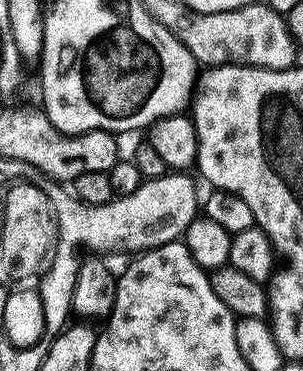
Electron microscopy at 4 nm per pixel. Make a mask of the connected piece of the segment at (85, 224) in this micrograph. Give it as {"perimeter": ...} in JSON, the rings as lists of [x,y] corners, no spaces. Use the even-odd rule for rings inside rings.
{"perimeter":[[[167,172],[159,178],[148,178],[142,187],[123,198],[103,206],[78,206],[78,232],[70,240],[80,240],[87,251],[94,252],[103,242],[106,246],[122,246],[126,250],[141,252],[154,246],[163,246],[181,239],[186,229],[200,214],[200,194],[186,172]]]}

